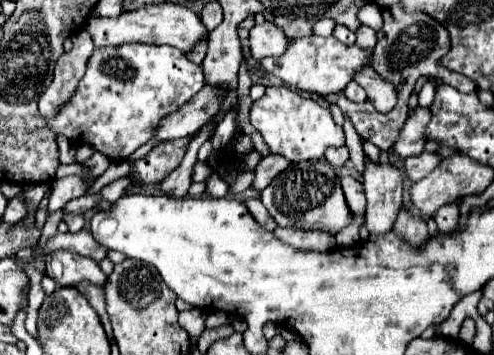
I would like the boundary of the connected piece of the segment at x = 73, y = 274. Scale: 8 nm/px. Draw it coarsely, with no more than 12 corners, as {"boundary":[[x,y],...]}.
{"boundary":[[71,250],[47,258],[47,276],[57,286],[89,280],[99,286],[107,276],[93,258]]}

